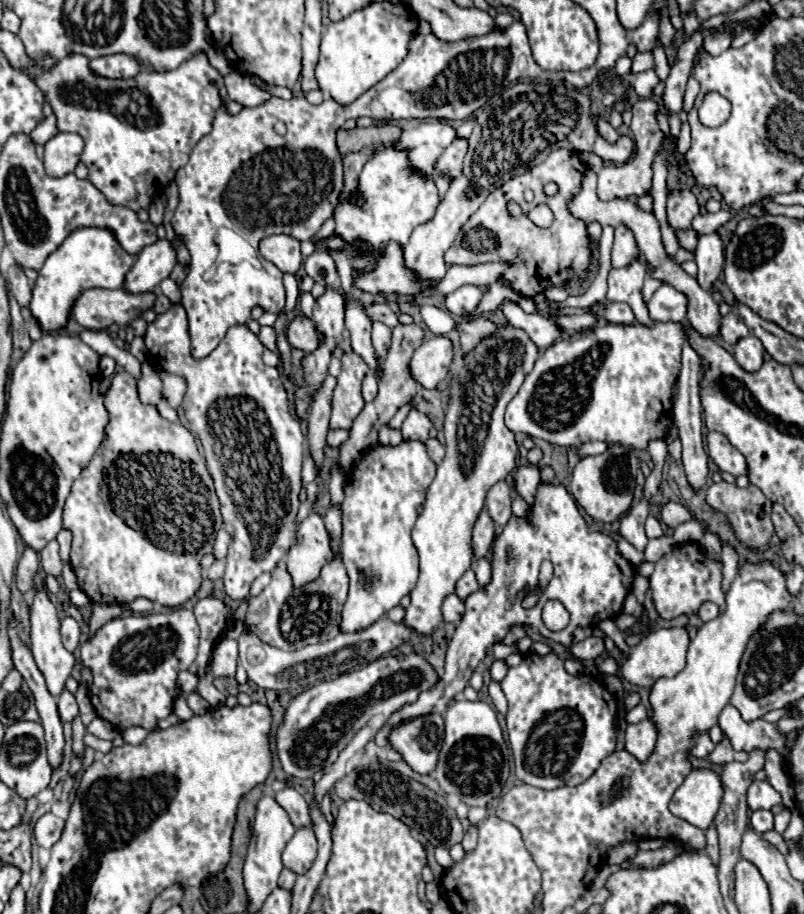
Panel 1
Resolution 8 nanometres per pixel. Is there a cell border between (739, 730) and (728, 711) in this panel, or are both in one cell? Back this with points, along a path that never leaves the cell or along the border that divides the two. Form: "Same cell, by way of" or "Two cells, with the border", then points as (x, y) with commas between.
Same cell, by way of (733, 722)

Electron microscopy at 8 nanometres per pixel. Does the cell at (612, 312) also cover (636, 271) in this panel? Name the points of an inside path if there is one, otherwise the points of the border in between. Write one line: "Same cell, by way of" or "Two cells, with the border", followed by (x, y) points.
Two cells, with the border (604, 301), (627, 303), (630, 306), (630, 309), (632, 309), (632, 311), (634, 312), (634, 315), (636, 316), (636, 322)

